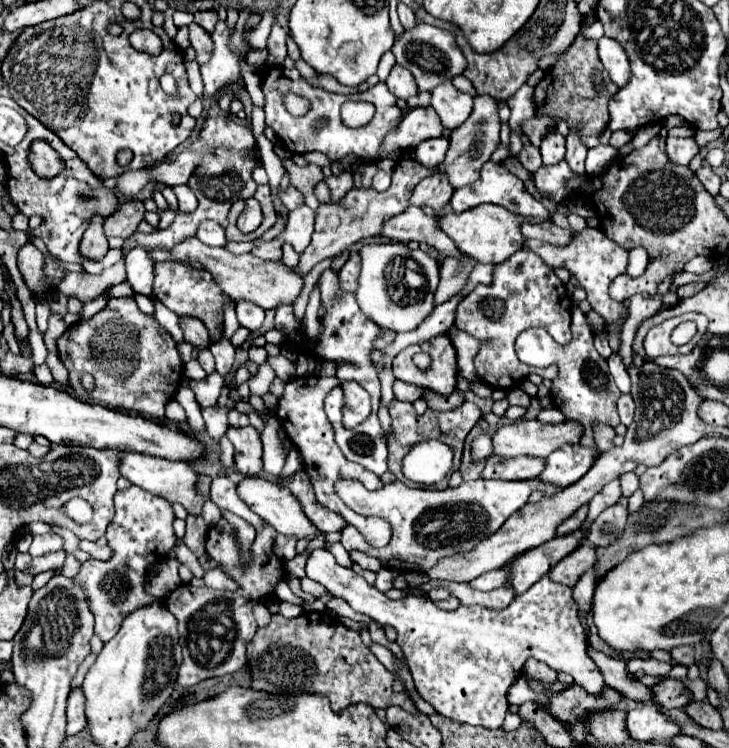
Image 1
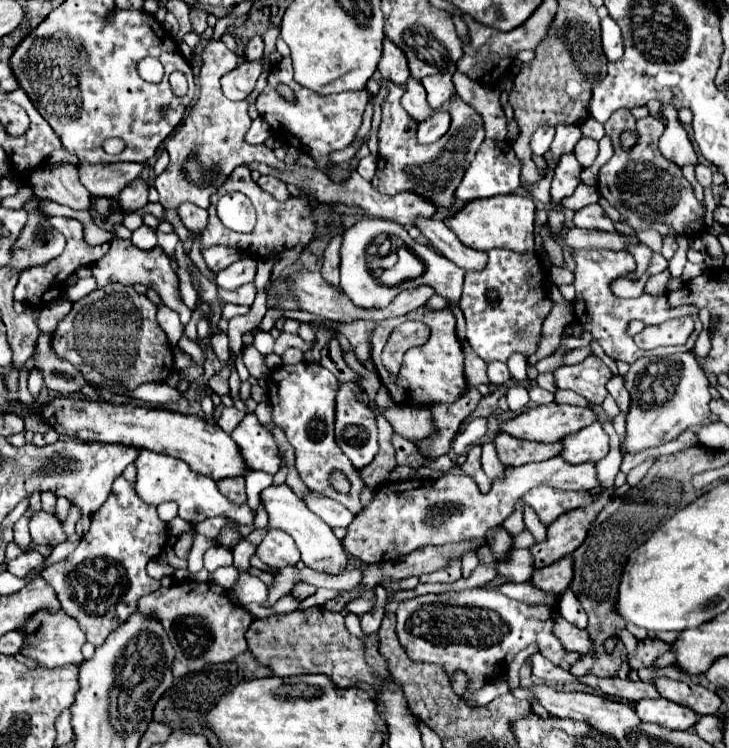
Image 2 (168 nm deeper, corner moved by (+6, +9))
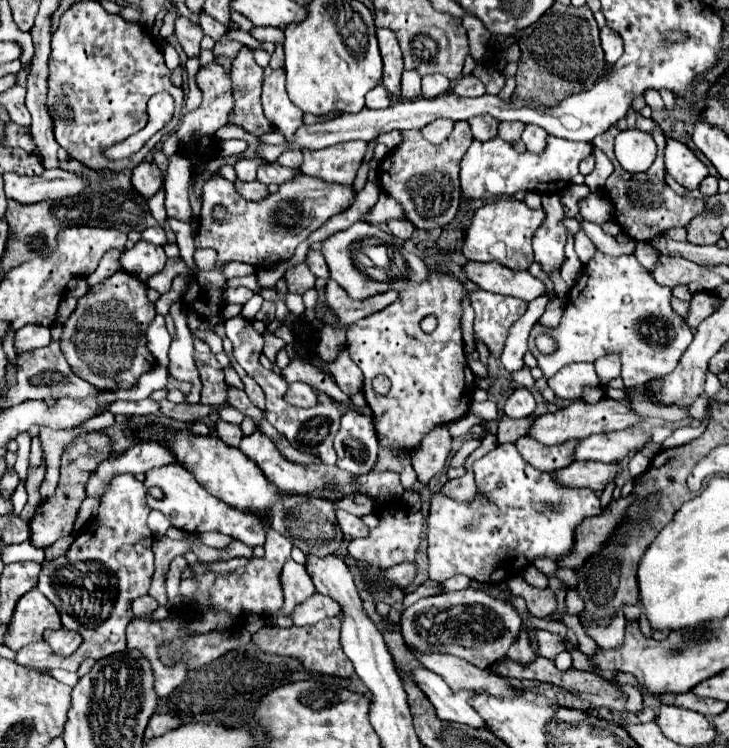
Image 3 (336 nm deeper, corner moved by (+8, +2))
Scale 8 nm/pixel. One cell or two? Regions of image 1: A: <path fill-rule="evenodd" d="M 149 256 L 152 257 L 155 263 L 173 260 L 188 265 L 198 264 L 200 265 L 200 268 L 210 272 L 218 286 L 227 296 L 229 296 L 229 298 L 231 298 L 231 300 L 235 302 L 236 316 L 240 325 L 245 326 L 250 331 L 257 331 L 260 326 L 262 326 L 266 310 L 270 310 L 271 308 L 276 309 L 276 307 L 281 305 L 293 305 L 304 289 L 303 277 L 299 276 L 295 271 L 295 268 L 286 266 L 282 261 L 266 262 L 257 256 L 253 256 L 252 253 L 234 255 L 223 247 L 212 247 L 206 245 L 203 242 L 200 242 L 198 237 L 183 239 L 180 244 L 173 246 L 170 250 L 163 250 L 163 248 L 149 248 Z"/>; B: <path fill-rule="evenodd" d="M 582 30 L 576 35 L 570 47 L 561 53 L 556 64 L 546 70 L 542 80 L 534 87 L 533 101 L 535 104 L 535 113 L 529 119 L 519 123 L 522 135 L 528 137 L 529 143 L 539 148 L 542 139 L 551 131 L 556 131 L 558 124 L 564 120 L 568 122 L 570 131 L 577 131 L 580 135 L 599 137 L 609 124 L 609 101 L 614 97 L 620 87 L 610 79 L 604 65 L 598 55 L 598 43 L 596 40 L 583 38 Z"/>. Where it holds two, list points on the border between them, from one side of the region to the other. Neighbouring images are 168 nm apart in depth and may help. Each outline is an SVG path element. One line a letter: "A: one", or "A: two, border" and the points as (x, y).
A: two, border (234, 301), (246, 299), (256, 303), (265, 310)
B: one

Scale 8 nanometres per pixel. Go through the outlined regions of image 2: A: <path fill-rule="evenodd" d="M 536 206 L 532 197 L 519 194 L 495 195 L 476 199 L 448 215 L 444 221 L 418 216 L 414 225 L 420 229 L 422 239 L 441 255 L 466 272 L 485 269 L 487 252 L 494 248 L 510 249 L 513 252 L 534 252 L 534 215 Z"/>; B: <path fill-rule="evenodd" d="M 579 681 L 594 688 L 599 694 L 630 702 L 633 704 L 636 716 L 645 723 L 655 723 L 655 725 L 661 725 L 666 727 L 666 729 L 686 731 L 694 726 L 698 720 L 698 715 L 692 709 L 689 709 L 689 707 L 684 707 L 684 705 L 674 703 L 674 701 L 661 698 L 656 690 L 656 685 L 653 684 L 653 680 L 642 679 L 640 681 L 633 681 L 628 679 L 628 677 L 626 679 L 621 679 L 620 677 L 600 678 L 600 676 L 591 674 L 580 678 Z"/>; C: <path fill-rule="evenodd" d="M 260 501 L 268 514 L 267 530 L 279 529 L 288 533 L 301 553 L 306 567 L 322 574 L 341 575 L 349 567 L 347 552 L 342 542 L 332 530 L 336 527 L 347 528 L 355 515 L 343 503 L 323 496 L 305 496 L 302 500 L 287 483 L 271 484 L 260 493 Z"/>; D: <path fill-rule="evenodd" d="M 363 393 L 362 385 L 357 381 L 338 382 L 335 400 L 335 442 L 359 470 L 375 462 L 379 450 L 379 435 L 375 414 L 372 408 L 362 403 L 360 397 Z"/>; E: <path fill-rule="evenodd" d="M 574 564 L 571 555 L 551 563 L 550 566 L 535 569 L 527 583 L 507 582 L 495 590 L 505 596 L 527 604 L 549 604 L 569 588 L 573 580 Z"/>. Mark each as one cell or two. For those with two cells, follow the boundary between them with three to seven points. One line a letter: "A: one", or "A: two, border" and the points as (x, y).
A: two, border (442, 222), (467, 246), (486, 252)
B: two, border (660, 698), (644, 698), (633, 704)
C: two, border (304, 500), (303, 502), (332, 529)
D: one
E: two, border (530, 581), (539, 589), (558, 596)

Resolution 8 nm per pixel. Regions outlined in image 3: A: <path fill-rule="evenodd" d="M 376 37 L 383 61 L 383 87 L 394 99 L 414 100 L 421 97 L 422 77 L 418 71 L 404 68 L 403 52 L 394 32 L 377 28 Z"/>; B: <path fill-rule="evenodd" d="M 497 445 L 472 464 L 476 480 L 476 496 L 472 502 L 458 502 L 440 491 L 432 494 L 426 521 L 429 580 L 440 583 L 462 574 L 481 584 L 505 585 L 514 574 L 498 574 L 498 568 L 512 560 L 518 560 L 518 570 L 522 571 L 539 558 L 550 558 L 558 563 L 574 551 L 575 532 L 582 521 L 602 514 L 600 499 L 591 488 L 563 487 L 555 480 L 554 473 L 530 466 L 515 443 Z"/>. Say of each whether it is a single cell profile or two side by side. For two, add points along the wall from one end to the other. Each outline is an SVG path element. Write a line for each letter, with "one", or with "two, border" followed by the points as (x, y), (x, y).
A: two, border (405, 69), (400, 76), (399, 96)
B: one

